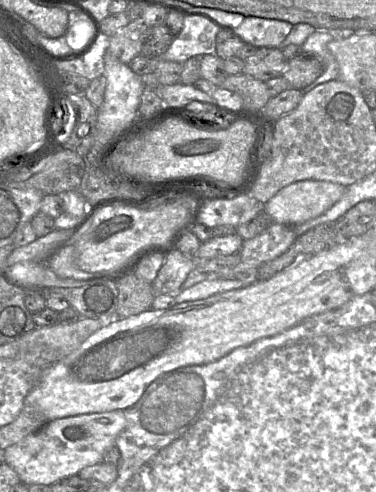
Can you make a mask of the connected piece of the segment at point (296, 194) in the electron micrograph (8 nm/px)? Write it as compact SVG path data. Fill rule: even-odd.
M301 180L282 188L263 205L272 223L295 226L312 220L338 202L346 186L321 180Z

